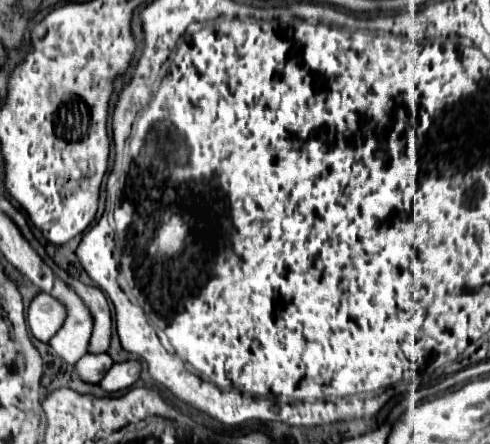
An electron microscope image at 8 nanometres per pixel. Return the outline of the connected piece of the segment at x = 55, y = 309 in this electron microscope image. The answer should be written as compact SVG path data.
M40 293L34 297L28 309L28 325L36 339L48 343L52 335L62 327L66 319L66 307L52 295Z

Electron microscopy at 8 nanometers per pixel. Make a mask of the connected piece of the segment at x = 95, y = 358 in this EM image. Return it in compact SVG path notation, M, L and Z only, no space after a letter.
M108 353L102 355L84 355L78 363L76 363L76 371L78 375L88 381L88 383L100 383L100 379L106 375L106 371L114 365L112 357Z

